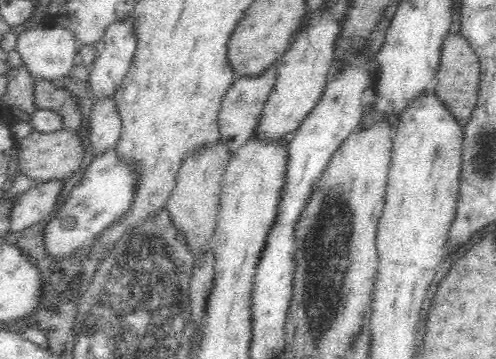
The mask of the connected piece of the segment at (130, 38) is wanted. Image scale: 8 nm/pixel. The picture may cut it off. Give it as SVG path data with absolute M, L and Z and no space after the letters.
M132 16L112 21L104 36L93 45L96 47L96 60L90 70L90 91L96 102L100 97L114 93L132 66L136 52L136 27Z

